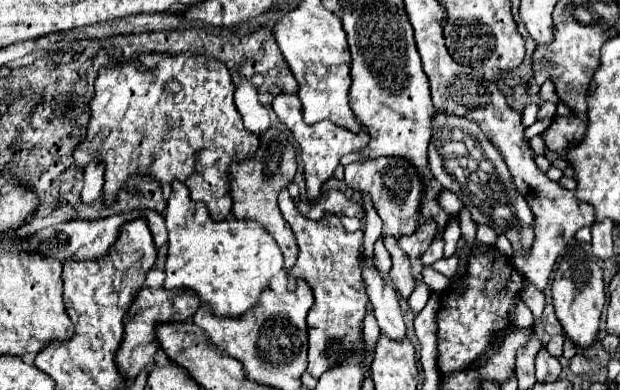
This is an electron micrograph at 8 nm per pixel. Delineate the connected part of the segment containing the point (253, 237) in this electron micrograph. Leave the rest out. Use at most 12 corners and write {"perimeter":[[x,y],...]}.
{"perimeter":[[174,181],[166,289],[238,317],[284,269],[252,219],[214,221]]}

